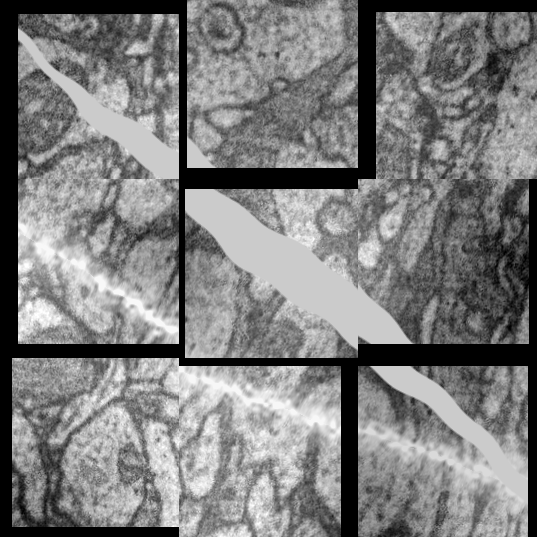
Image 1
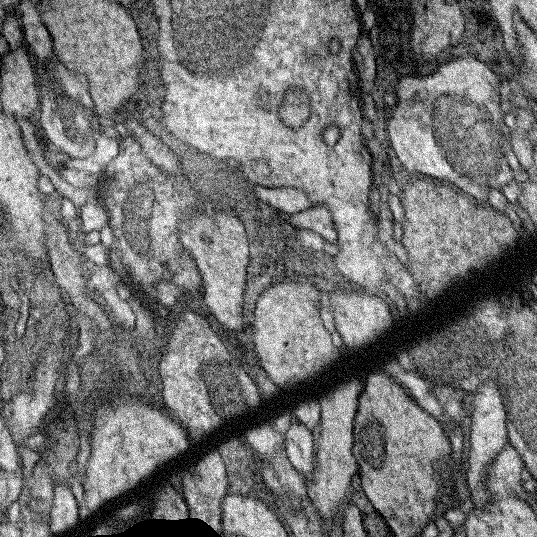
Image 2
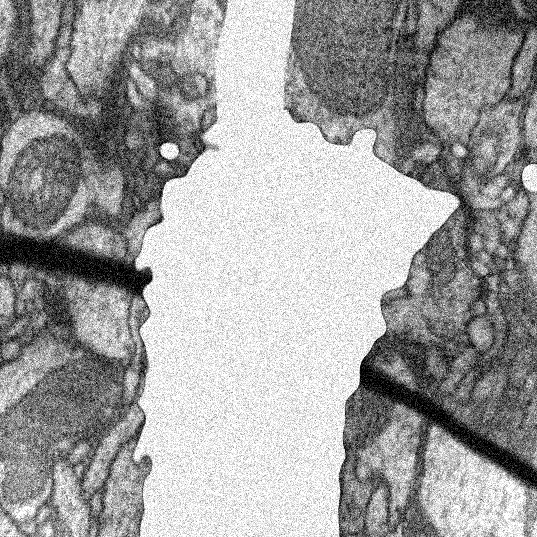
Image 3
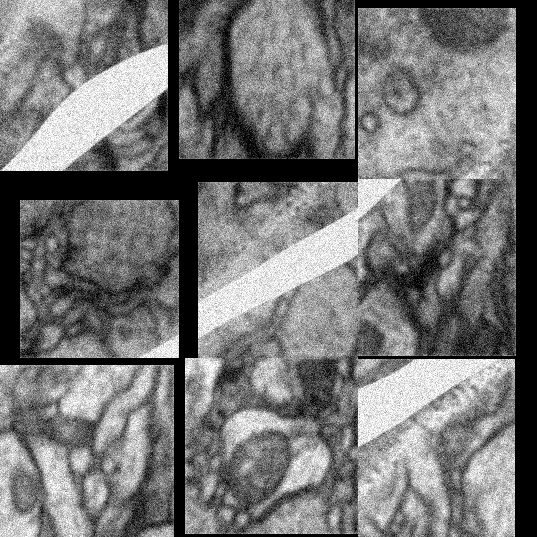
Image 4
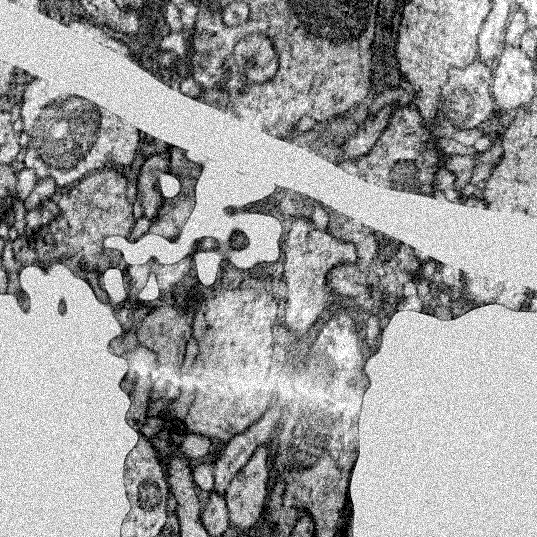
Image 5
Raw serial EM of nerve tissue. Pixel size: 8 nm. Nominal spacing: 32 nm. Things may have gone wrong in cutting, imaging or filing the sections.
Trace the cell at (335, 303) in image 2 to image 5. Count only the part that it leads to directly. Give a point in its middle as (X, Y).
(167, 332)

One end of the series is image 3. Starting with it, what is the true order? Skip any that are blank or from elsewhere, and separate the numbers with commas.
3, 5, 1, 4, 2

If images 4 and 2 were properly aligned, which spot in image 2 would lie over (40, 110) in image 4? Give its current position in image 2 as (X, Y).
(144, 180)

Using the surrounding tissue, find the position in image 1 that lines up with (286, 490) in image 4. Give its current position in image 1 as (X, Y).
(71, 140)

